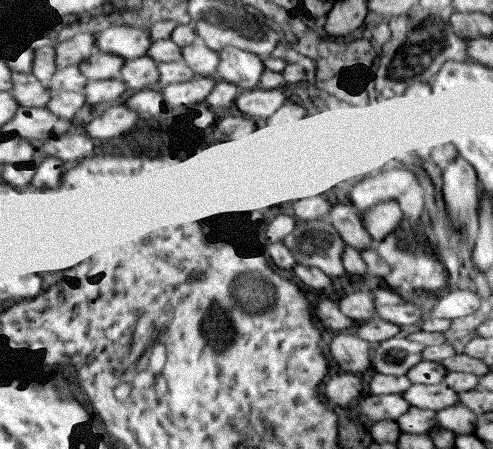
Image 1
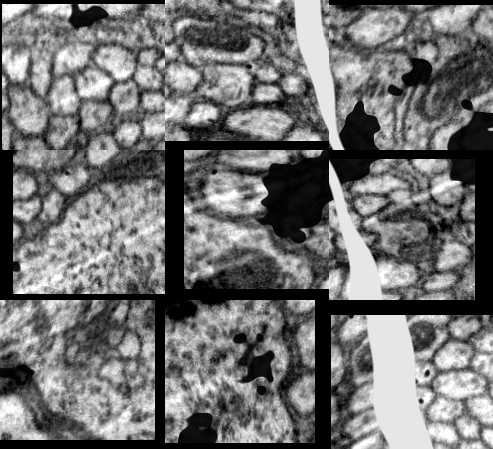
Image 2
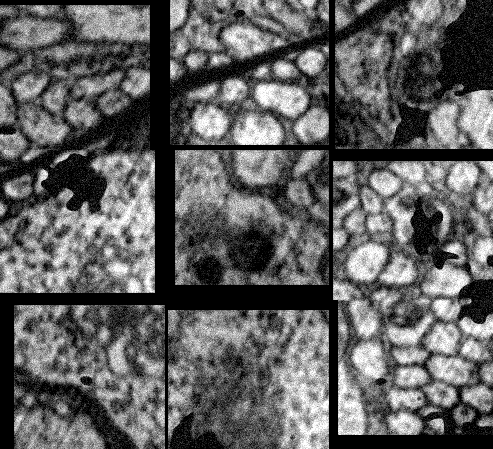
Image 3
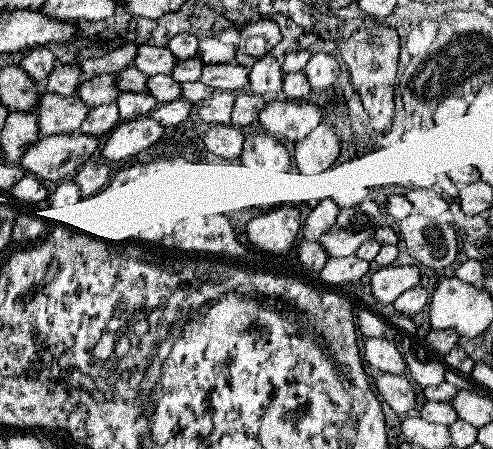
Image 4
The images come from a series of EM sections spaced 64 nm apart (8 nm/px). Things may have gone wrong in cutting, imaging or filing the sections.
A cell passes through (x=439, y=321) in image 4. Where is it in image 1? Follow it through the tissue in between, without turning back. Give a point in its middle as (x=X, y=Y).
(x=436, y=325)

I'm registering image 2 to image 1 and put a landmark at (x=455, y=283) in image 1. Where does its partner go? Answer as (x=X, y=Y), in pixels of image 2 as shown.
(x=441, y=235)

